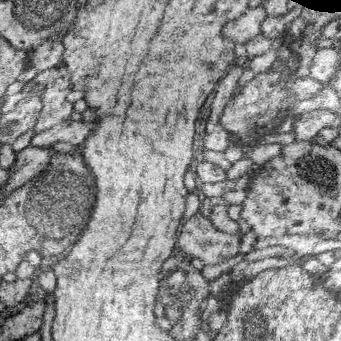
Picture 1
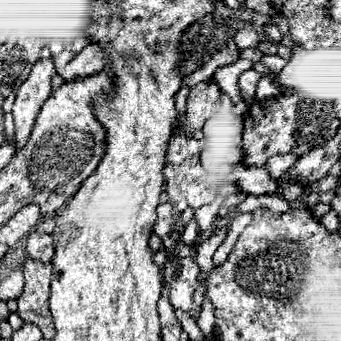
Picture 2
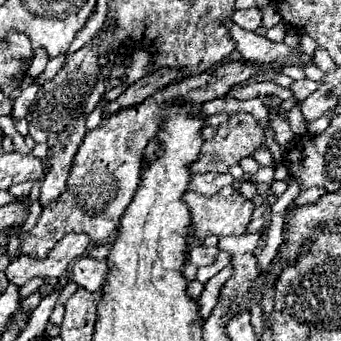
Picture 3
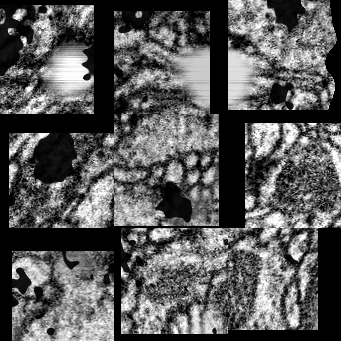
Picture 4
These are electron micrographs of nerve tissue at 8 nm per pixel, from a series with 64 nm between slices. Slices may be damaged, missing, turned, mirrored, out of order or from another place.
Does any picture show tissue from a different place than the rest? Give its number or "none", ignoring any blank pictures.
none

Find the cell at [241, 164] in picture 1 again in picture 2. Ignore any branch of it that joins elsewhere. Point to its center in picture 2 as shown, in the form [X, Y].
[249, 79]

